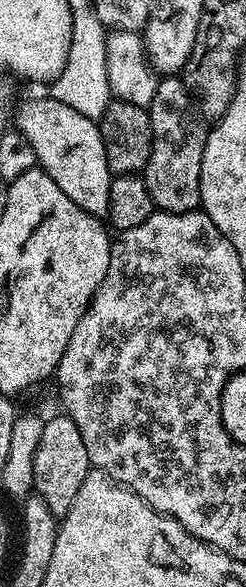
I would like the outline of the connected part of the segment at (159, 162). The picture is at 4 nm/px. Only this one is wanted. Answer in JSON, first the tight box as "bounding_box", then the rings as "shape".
{"bounding_box":[144,74,207,212],"shape":[[[166,74],[159,79],[148,109],[152,126],[152,150],[144,169],[148,194],[159,212],[192,212],[201,205],[200,162],[204,162],[207,121],[181,75]]]}

